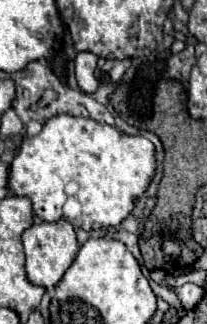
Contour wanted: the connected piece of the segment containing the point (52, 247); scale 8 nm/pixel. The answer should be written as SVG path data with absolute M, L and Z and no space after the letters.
M57 220L57 222L43 222L43 224L33 224L31 228L27 228L23 232L23 248L25 248L25 270L27 270L27 280L31 284L43 286L43 288L51 288L55 286L65 270L73 264L77 250L79 250L79 242L75 236L75 228L67 222L67 220Z

